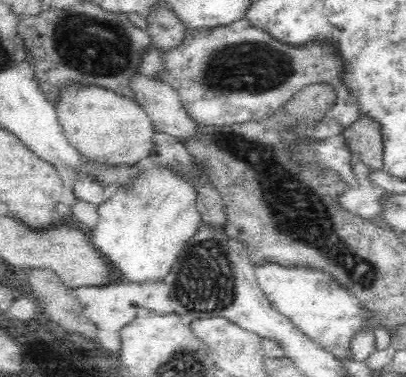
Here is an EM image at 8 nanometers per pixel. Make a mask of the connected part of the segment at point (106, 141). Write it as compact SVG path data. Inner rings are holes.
M70 86L56 112L70 148L96 168L128 168L154 152L158 132L134 98L130 100L98 86Z

